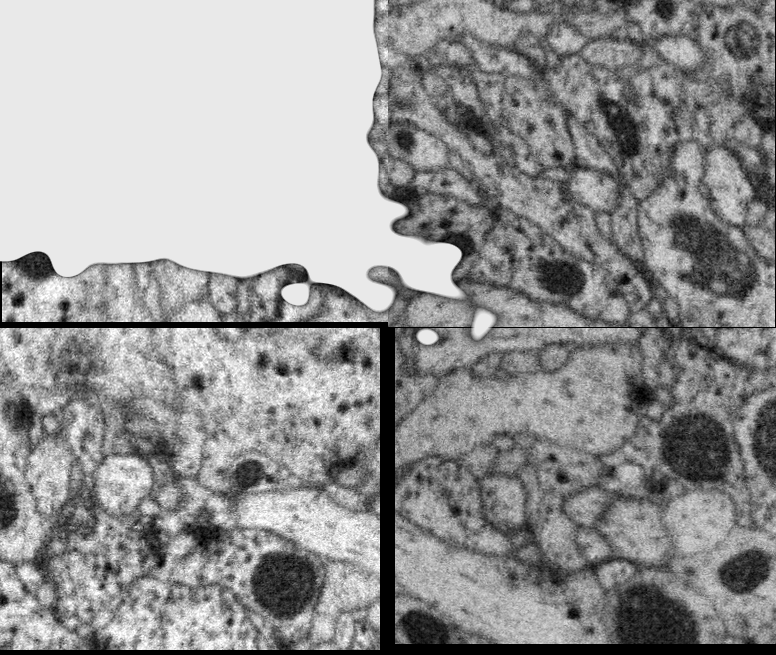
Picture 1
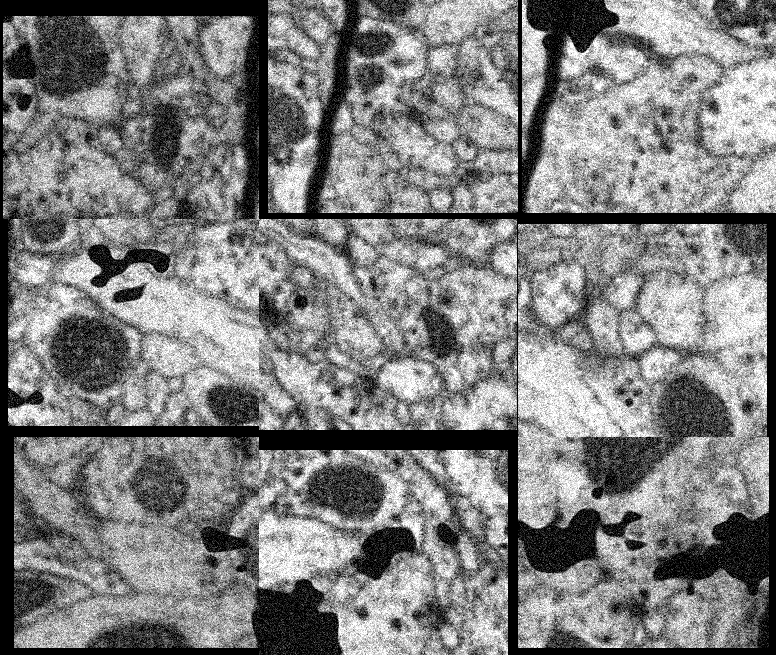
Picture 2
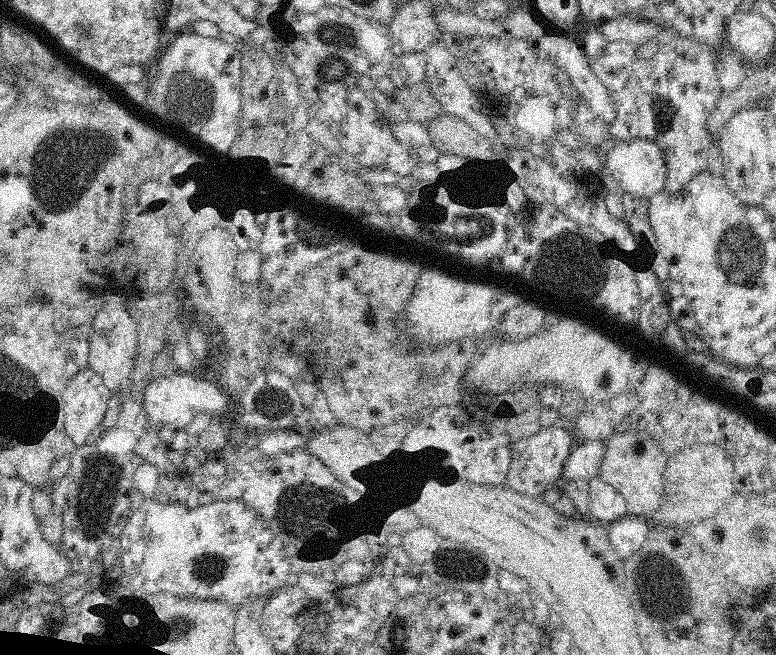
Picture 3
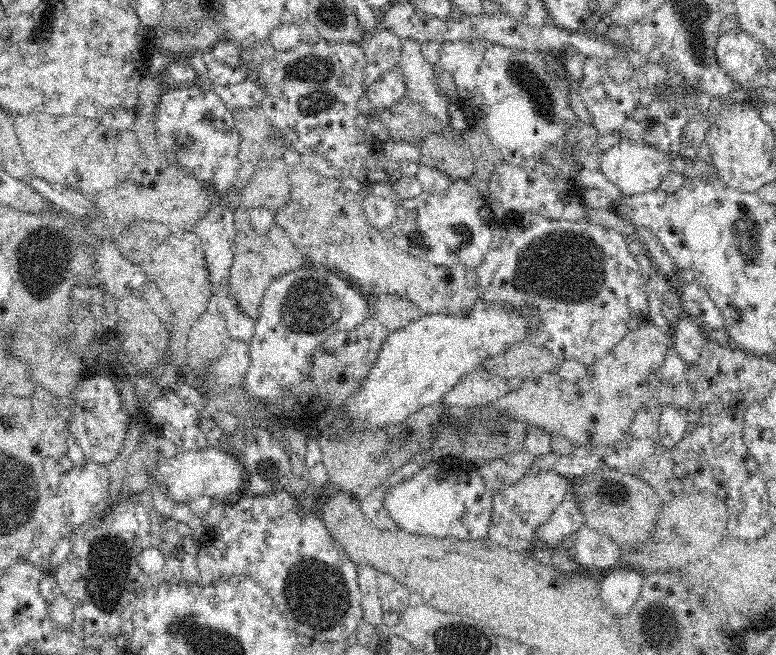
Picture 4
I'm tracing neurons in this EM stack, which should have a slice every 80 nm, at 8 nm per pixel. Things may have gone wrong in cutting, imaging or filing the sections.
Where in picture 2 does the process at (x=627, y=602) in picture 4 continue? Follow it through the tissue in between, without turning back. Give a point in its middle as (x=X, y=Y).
(x=655, y=364)

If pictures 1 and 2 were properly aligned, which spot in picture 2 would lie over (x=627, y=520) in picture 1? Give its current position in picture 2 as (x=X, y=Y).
(x=676, y=305)

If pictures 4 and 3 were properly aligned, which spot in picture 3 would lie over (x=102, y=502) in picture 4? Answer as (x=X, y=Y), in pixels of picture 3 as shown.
(x=101, y=418)

